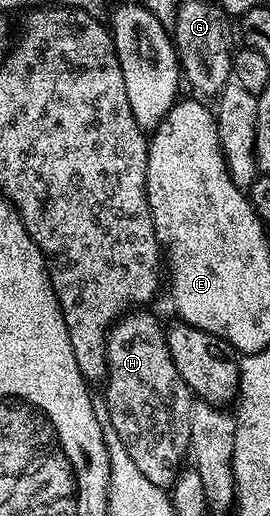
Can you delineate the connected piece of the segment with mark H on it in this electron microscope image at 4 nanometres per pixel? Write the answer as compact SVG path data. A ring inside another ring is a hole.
M147 309L132 310L124 315L123 318L115 320L111 324L111 329L107 333L107 377L103 389L101 398L107 404L109 421L113 425L113 429L117 429L117 437L121 437L121 445L125 445L129 457L133 457L133 465L137 465L137 469L141 469L141 473L145 473L145 477L149 477L149 481L153 481L153 485L164 489L170 488L175 482L179 471L185 466L185 460L191 450L189 445L189 409L193 402L193 396L191 390L185 385L181 373L177 373L177 365L173 365L173 357L169 357L169 345L167 344L167 332L164 324L159 324L158 317L150 315Z

